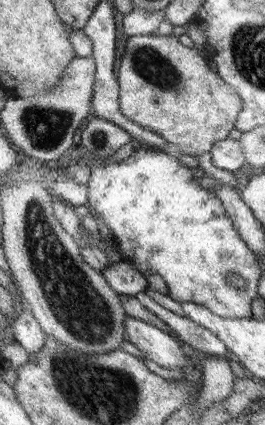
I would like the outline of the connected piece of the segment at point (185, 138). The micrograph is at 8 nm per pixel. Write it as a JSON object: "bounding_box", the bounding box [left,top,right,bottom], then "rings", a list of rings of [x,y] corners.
{"bounding_box":[117,35,243,155],"rings":[[[175,35],[129,37],[117,76],[123,116],[174,144],[181,155],[210,152],[215,142],[225,140],[235,129],[243,108],[237,91],[221,80],[212,63],[199,55],[196,47],[184,46]]]}

